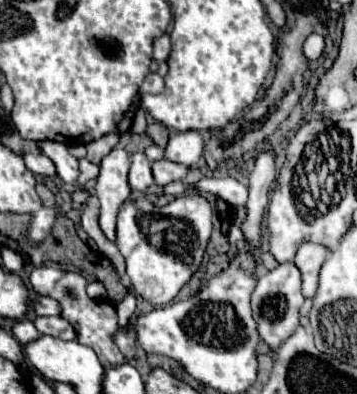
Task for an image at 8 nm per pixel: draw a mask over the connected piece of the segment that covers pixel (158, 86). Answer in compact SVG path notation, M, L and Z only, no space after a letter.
M148 73L142 83L142 93L162 93L164 91L164 79L158 73Z

